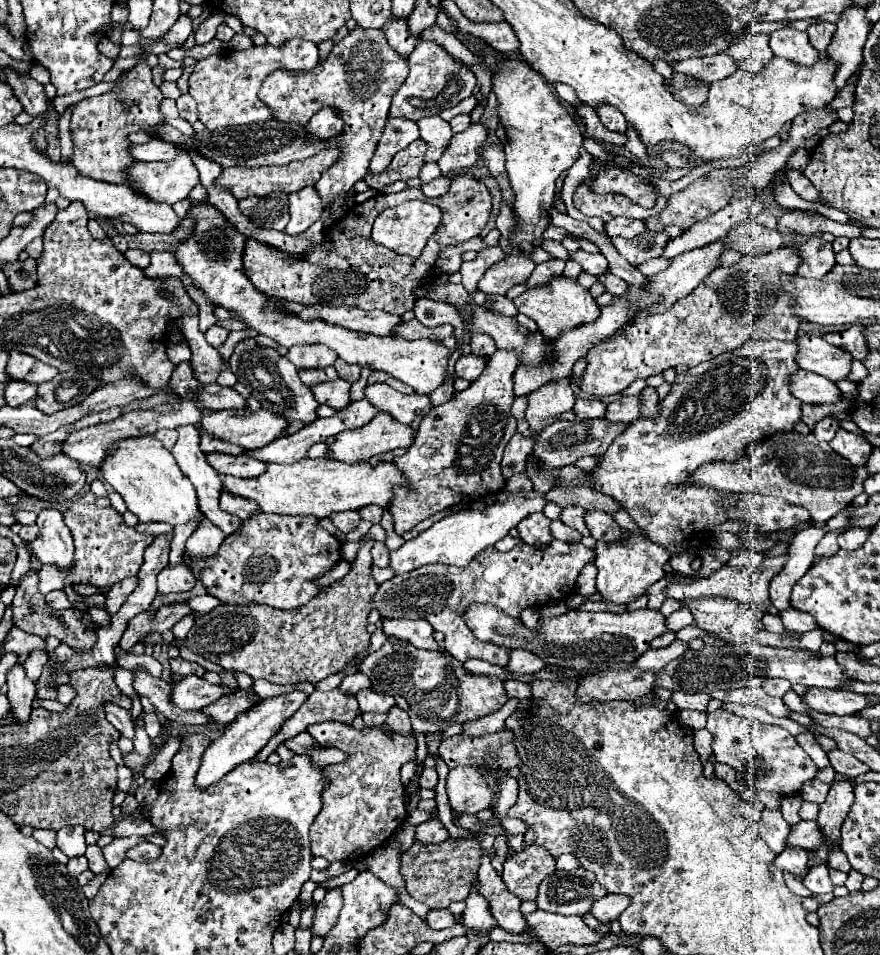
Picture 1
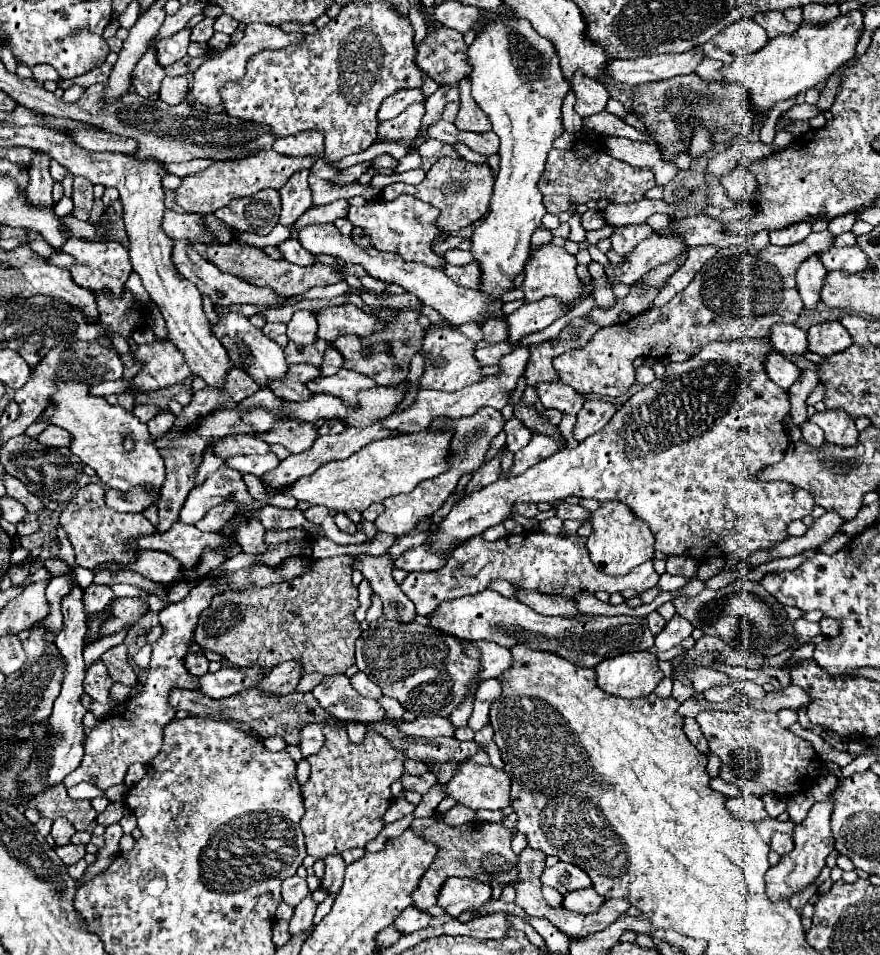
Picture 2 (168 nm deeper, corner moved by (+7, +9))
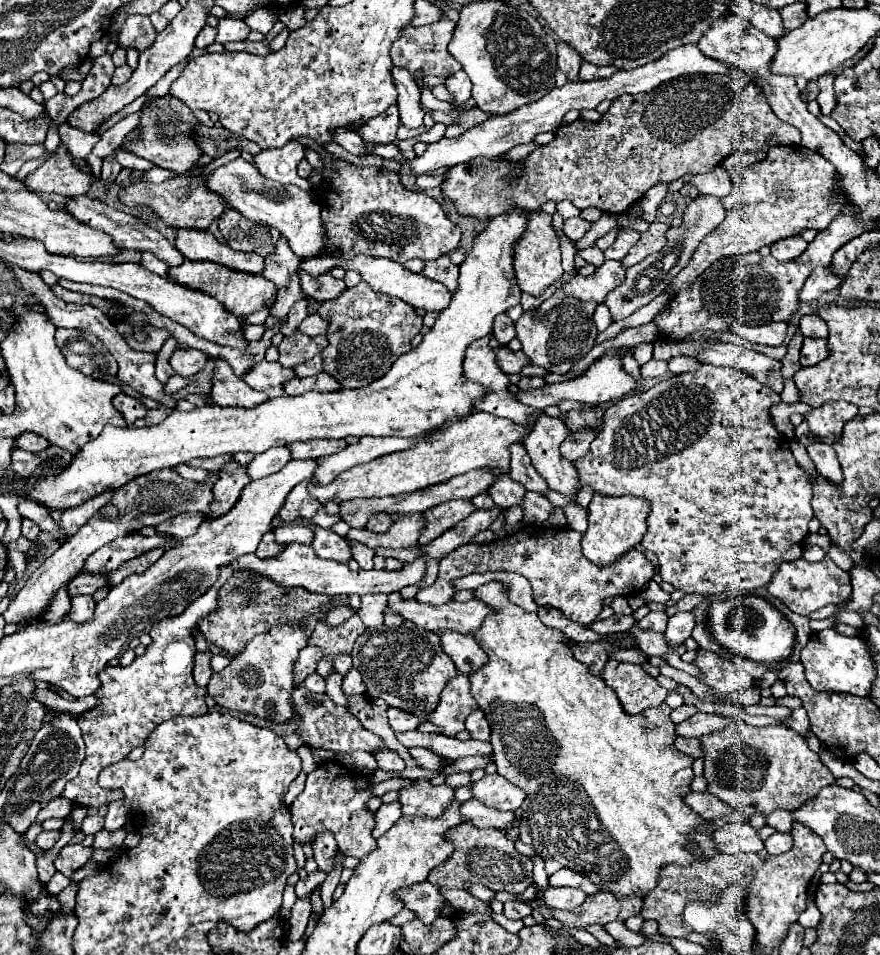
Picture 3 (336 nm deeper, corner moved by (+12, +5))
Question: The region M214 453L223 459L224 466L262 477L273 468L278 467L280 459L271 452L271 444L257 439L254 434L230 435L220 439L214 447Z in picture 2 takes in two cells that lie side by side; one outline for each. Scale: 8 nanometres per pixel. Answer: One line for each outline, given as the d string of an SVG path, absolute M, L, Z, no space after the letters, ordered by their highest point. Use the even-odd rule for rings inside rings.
M254 434L230 435L220 439L214 447L214 453L221 459L235 455L265 455L271 452L271 444L257 439Z
M273 452L265 455L235 455L223 459L224 466L239 471L241 474L252 474L256 478L278 467L279 463L279 457Z

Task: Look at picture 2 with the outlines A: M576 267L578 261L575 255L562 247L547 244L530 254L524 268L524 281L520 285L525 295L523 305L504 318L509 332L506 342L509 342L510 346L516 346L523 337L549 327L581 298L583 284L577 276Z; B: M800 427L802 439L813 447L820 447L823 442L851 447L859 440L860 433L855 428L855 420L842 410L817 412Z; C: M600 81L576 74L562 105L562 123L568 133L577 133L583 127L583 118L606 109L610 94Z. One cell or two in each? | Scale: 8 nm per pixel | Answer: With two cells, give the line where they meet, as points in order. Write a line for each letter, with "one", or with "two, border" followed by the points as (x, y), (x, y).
A: two, border (523, 302), (551, 297), (563, 308), (568, 308)
B: two, border (808, 420), (814, 422), (823, 431), (825, 441)
C: two, border (570, 90), (572, 89), (575, 93), (574, 109), (583, 117)

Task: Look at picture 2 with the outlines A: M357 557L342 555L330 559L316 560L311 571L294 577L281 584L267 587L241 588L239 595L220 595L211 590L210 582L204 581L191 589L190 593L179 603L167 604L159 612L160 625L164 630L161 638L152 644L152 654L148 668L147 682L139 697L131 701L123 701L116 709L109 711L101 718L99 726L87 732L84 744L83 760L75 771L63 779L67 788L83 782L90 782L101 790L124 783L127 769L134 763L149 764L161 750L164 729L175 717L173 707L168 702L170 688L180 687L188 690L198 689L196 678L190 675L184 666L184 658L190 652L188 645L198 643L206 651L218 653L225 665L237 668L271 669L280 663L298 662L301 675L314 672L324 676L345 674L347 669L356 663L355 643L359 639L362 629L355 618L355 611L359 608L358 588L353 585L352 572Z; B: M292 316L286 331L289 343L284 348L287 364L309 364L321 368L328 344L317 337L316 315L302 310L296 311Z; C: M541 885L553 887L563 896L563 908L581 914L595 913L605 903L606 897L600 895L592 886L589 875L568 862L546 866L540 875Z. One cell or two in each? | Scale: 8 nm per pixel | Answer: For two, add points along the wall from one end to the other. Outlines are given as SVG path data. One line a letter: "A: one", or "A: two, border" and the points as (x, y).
A: two, border (217, 593), (197, 616), (192, 633), (194, 641)
B: two, border (318, 339), (312, 345), (304, 346), (297, 345), (292, 341), (289, 342)
C: two, border (591, 886), (572, 890), (563, 896)

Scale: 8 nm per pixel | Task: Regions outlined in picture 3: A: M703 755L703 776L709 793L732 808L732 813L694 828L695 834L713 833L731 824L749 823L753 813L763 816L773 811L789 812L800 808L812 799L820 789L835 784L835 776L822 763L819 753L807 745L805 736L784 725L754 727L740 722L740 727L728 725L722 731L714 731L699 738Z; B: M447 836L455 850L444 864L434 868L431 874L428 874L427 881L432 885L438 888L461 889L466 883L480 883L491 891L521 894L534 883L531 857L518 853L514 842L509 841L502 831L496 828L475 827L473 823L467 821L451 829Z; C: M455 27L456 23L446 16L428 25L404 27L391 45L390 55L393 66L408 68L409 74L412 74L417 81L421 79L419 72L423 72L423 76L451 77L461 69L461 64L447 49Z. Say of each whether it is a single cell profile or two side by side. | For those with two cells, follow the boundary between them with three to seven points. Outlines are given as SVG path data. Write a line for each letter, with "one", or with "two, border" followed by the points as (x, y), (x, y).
A: one
B: one
C: one

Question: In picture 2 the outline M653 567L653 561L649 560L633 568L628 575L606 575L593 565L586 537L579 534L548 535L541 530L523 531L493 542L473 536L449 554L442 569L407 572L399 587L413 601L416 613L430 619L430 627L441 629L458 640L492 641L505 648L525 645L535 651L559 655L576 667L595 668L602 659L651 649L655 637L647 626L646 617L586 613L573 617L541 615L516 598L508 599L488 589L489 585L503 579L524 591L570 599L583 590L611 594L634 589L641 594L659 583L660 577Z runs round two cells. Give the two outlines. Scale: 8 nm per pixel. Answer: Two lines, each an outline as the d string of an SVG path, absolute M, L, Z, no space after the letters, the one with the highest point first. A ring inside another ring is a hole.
M541 530L523 531L517 535L508 534L493 542L486 541L482 536L473 536L449 554L442 569L407 572L407 577L399 587L413 601L416 613L429 618L444 601L481 593L489 588L492 581L498 579L508 581L524 591L561 595L570 599L583 590L594 594L599 591L611 594L634 589L641 594L659 583L660 577L653 567L653 561L649 560L633 568L628 575L606 575L593 565L586 537L580 537L579 534L548 535Z
M491 589L444 601L437 611L429 615L428 619L431 621L430 627L441 629L458 640L492 641L492 643L498 643L498 645L505 648L512 648L514 645L525 645L535 651L559 655L562 659L567 659L570 663L575 664L576 667L582 668L595 668L596 665L601 663L602 659L651 649L655 638L647 626L646 617L589 615L586 613L580 613L573 617L541 615L518 599L505 598Z

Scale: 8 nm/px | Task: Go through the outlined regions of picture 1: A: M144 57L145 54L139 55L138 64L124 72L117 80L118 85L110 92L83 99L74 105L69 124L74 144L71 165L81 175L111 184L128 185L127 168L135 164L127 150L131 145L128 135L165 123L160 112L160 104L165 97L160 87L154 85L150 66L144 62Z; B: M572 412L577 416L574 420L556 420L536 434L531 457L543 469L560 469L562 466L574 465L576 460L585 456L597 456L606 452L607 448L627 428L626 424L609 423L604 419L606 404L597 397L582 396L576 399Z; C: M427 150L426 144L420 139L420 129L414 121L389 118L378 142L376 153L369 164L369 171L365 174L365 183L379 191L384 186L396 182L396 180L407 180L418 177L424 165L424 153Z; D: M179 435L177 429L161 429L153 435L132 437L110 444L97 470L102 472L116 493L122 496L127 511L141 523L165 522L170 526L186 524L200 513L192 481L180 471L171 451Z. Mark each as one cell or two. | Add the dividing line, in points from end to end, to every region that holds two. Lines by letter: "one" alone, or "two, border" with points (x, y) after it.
A: one
B: two, border (576, 417), (590, 418), (603, 418)
C: two, border (419, 139), (415, 139), (400, 149), (381, 171), (369, 171)
D: two, border (152, 435), (161, 443), (170, 451)

